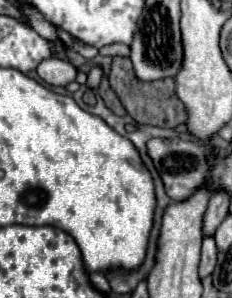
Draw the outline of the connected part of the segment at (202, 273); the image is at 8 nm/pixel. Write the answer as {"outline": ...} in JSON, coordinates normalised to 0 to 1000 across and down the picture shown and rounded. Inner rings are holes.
{"outline":[[[888,795],[888,802],[871,809],[858,886],[853,916],[862,933],[884,933],[914,919],[914,903],[922,903],[922,889],[931,889],[931,815],[922,815],[914,795]]]}

